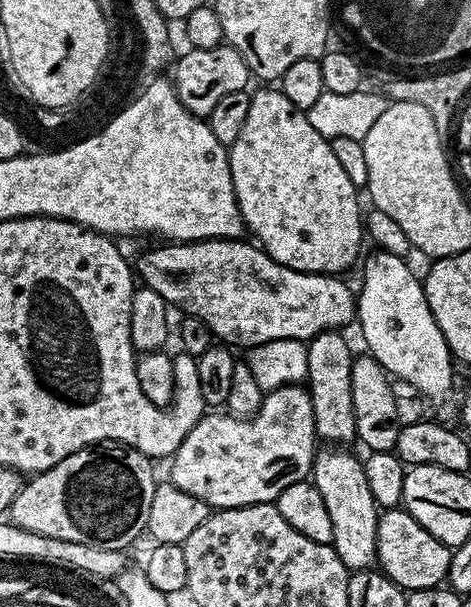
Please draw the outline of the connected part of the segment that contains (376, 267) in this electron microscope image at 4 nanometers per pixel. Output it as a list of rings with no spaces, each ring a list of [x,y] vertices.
[[[379,249],[364,263],[364,284],[358,287],[356,300],[356,318],[360,320],[362,330],[368,344],[367,354],[373,355],[384,366],[389,376],[409,383],[416,391],[421,391],[428,399],[440,399],[452,391],[452,363],[454,356],[448,347],[442,329],[438,329],[438,321],[434,321],[434,313],[430,313],[430,305],[426,301],[424,284],[421,276],[415,275],[408,268],[409,260],[403,255],[386,253]]]

